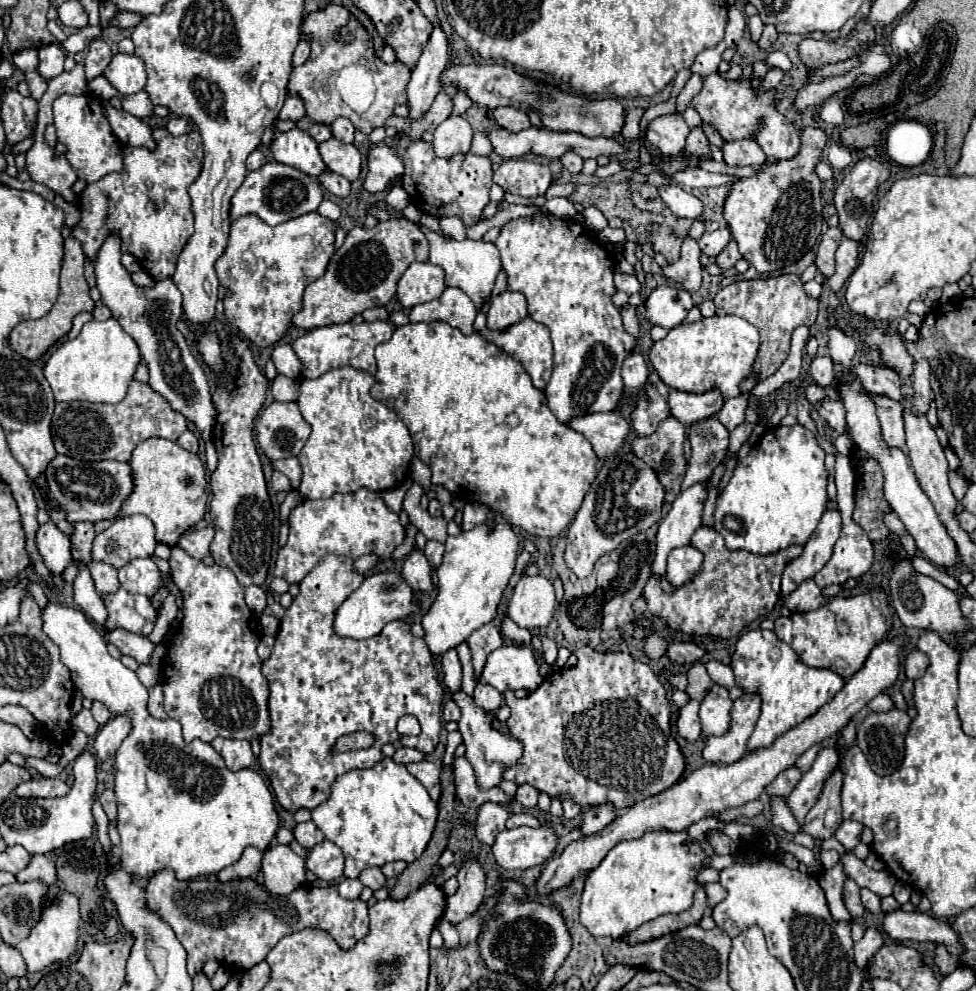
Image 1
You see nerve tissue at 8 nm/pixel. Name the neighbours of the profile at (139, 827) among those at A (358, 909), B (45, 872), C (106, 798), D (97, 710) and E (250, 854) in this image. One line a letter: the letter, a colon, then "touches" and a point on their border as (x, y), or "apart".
A: touches (175, 874)
B: apart
C: touches (116, 806)
D: touches (104, 705)
E: touches (240, 857)

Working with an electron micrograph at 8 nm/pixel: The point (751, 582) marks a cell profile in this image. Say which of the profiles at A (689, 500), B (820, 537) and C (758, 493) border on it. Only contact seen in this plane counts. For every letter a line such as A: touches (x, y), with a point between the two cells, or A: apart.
A: touches (693, 534)
B: touches (786, 565)
C: touches (747, 550)

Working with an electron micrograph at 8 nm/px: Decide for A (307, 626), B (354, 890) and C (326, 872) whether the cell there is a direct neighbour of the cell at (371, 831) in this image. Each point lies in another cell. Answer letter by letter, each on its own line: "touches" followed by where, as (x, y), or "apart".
A: touches (339, 775)
B: touches (349, 877)
C: touches (341, 852)

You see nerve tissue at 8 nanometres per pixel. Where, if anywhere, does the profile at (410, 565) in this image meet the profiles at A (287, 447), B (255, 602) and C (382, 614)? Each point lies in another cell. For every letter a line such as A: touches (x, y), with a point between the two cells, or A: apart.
A: apart
B: apart
C: touches (405, 581)

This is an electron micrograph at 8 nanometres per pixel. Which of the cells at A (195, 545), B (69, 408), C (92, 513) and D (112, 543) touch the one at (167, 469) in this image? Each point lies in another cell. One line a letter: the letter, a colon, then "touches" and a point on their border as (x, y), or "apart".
A: touches (181, 534)
B: touches (147, 439)
C: touches (133, 488)
D: touches (149, 519)

